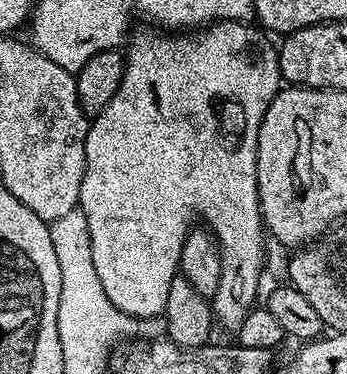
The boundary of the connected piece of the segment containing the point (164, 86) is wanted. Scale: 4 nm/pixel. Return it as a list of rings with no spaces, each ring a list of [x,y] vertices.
[[[243,21],[243,22],[214,22],[214,23],[212,23],[212,24],[210,24],[210,25],[208,25],[208,26],[206,26],[206,27],[204,27],[204,28],[201,28],[201,29],[198,29],[198,30],[197,30],[197,31],[196,31],[196,32],[177,32],[177,33],[174,33],[174,34],[173,34],[173,35],[172,35],[172,36],[165,36],[165,37],[169,37],[169,38],[152,38],[152,36],[151,36],[151,35],[149,35],[149,34],[141,34],[141,35],[139,35],[139,36],[138,36],[138,38],[137,38],[137,39],[135,39],[135,40],[134,40],[134,42],[133,42],[133,43],[131,43],[131,42],[132,42],[132,41],[130,41],[130,42],[129,42],[129,43],[128,43],[128,46],[129,46],[129,45],[130,45],[130,46],[129,46],[129,50],[128,50],[128,49],[127,49],[127,53],[126,53],[126,54],[125,54],[125,75],[124,75],[124,76],[123,76],[123,80],[122,80],[122,81],[121,81],[121,83],[120,83],[120,84],[119,84],[119,92],[115,92],[115,96],[114,96],[114,97],[113,97],[113,99],[112,99],[112,100],[111,100],[111,104],[107,104],[107,108],[103,108],[103,109],[102,109],[102,110],[101,110],[101,111],[100,111],[100,112],[99,112],[99,113],[97,113],[97,115],[95,115],[95,117],[94,117],[94,118],[93,118],[93,119],[92,119],[92,121],[90,121],[90,123],[89,123],[89,131],[88,131],[88,132],[87,132],[87,140],[86,140],[86,141],[85,141],[85,161],[86,161],[86,163],[85,163],[85,175],[84,175],[84,176],[83,176],[83,184],[82,184],[82,185],[81,185],[81,201],[80,201],[80,203],[79,203],[79,209],[80,209],[80,210],[81,210],[81,212],[82,212],[82,214],[83,214],[83,216],[85,216],[85,217],[86,217],[86,220],[87,220],[87,228],[88,228],[88,229],[89,229],[89,232],[90,232],[90,244],[91,244],[91,259],[92,259],[92,260],[93,260],[93,261],[94,261],[94,266],[95,266],[95,273],[96,273],[96,275],[97,275],[97,277],[98,277],[98,278],[99,278],[99,284],[103,284],[103,292],[107,292],[107,300],[111,300],[111,304],[115,304],[115,308],[119,308],[119,309],[120,309],[120,310],[121,310],[121,311],[122,311],[122,312],[123,312],[123,313],[127,313],[127,314],[131,314],[131,315],[133,315],[133,316],[134,316],[134,317],[136,317],[136,318],[143,318],[143,319],[146,319],[146,320],[153,320],[153,317],[155,317],[155,316],[156,316],[156,314],[157,314],[157,317],[158,317],[158,316],[161,316],[161,315],[164,315],[164,313],[165,313],[165,301],[166,301],[166,300],[167,300],[167,288],[168,288],[168,287],[169,287],[169,281],[171,281],[171,279],[172,279],[172,278],[173,278],[173,277],[174,277],[174,276],[175,276],[175,275],[176,275],[176,274],[177,274],[177,273],[178,273],[178,270],[179,270],[179,267],[180,267],[180,265],[181,265],[181,249],[182,249],[182,248],[183,248],[183,240],[184,240],[184,239],[185,239],[185,238],[186,238],[186,236],[187,236],[187,235],[189,235],[189,231],[190,231],[190,229],[191,229],[191,227],[192,227],[192,226],[193,226],[193,225],[194,225],[194,223],[196,223],[196,222],[193,222],[193,221],[195,221],[195,220],[196,220],[196,218],[205,218],[205,222],[206,222],[206,223],[205,223],[205,222],[204,222],[204,225],[205,225],[205,226],[206,226],[206,227],[208,227],[208,229],[209,229],[209,230],[210,230],[210,231],[211,231],[211,233],[212,233],[212,235],[213,235],[213,237],[214,237],[214,238],[216,238],[216,239],[217,239],[217,246],[218,246],[218,247],[219,247],[219,248],[220,248],[220,249],[221,249],[221,275],[220,275],[220,276],[219,276],[219,288],[218,288],[218,289],[217,289],[217,290],[216,290],[216,292],[215,292],[215,293],[213,293],[213,296],[212,296],[212,299],[211,299],[211,307],[212,307],[212,310],[213,310],[213,313],[214,313],[214,315],[215,315],[215,318],[216,318],[216,321],[217,321],[217,322],[218,322],[218,323],[221,323],[221,322],[226,322],[226,324],[227,324],[227,325],[229,325],[229,326],[230,326],[230,328],[236,328],[236,327],[238,327],[238,326],[240,326],[240,324],[241,324],[241,321],[242,321],[242,320],[243,320],[243,319],[244,319],[244,318],[245,318],[245,317],[247,317],[247,316],[248,316],[248,315],[249,315],[249,311],[250,311],[250,310],[252,310],[252,309],[254,309],[254,306],[255,306],[255,303],[256,303],[256,302],[253,302],[253,301],[255,301],[255,300],[256,300],[256,301],[258,301],[258,298],[259,298],[259,276],[260,276],[260,275],[261,275],[261,271],[262,271],[262,269],[263,269],[263,263],[261,263],[261,234],[262,234],[262,235],[263,235],[263,223],[262,223],[262,221],[261,221],[261,201],[260,201],[260,200],[259,200],[259,192],[258,192],[258,191],[257,191],[257,141],[258,141],[258,140],[259,140],[259,128],[260,128],[260,127],[261,127],[261,121],[262,121],[262,120],[263,120],[263,116],[264,116],[264,115],[265,115],[265,113],[266,113],[266,112],[267,112],[267,108],[268,108],[268,107],[269,107],[269,102],[270,102],[270,100],[271,100],[271,99],[273,99],[273,98],[274,98],[274,97],[275,97],[275,96],[276,96],[276,94],[277,94],[277,91],[278,91],[278,90],[280,90],[280,89],[282,89],[282,86],[283,86],[283,79],[282,79],[282,77],[281,77],[281,69],[280,69],[280,68],[279,68],[279,67],[278,67],[278,66],[277,66],[277,50],[276,50],[276,49],[275,49],[275,46],[272,46],[272,44],[271,44],[271,43],[269,43],[269,42],[268,42],[268,40],[267,40],[267,39],[265,39],[265,38],[264,38],[264,36],[265,36],[265,37],[266,37],[266,35],[265,35],[265,34],[264,34],[264,33],[262,33],[262,31],[261,31],[261,30],[260,30],[260,29],[258,29],[258,27],[257,27],[257,26],[256,26],[256,25],[253,25],[253,26],[254,26],[254,27],[253,27],[253,26],[249,26],[249,25],[253,25],[253,24],[250,24],[250,23],[249,23],[249,22],[248,22],[248,21]]]

